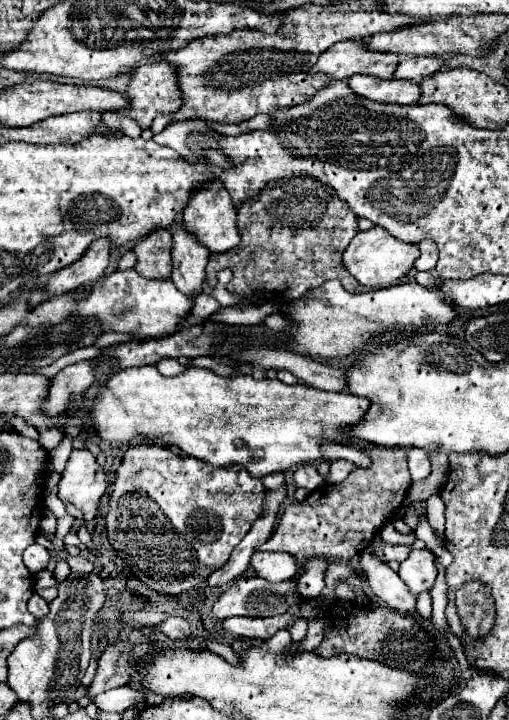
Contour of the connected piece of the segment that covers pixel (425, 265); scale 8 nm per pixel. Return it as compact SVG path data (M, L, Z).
M422 240L418 244L420 248L420 258L416 260L414 268L416 270L434 270L436 268L436 262L438 262L438 248L432 240Z

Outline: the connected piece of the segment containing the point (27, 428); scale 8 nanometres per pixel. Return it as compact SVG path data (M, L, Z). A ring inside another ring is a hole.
M2 415L2 417L15 429L17 433L19 433L22 436L29 437L33 440L38 441L39 433L37 429L34 426L32 426L30 423L26 422L22 418L18 418L14 416Z

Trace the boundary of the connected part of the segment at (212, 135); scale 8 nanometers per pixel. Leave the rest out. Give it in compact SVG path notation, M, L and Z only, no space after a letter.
M192 118L192 120L182 120L182 122L170 122L160 134L154 134L152 140L160 146L170 146L178 154L182 154L190 164L194 164L194 162L200 162L200 160L196 160L196 154L188 146L188 138L194 132L198 132L200 136L204 136L206 140L212 140L212 142L218 142L222 138L222 134L214 132L206 120Z

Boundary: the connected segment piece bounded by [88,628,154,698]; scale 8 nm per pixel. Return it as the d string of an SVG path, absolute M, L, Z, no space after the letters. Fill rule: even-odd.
M126 628L120 634L120 642L104 650L98 662L98 672L90 684L88 696L94 698L100 692L112 690L116 686L124 686L134 674L134 668L132 668L134 662L146 656L152 640L154 640L154 634L150 628L144 628L144 630Z

